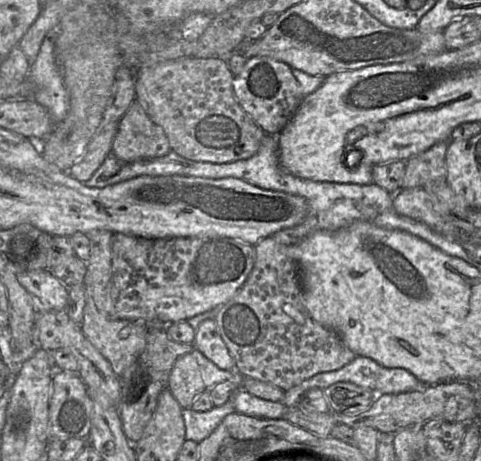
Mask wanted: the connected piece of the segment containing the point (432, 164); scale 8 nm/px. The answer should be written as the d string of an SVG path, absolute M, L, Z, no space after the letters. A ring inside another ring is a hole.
M449 140L438 142L428 150L409 158L405 162L400 190L423 187L432 181L446 181L445 155L448 144Z

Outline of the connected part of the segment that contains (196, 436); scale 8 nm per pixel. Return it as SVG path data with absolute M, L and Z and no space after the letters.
M232 398L221 406L213 406L210 410L198 412L190 408L182 408L185 425L185 439L197 443L207 438L229 414L235 412Z

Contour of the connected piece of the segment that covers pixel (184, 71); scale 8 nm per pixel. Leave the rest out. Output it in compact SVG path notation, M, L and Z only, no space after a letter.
M182 57L141 67L136 78L136 97L149 116L163 128L171 151L194 161L227 163L253 156L259 149L265 132L244 111L233 91L234 75L228 67L227 57Z

